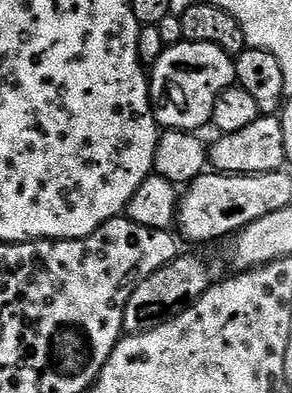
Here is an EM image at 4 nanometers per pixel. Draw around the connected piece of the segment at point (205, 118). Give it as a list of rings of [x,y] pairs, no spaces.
[[[184,40],[182,44],[173,44],[164,47],[149,68],[149,83],[151,86],[151,107],[155,110],[155,117],[160,129],[172,132],[198,133],[199,128],[208,127],[211,124],[213,106],[217,106],[217,98],[226,88],[235,84],[235,61],[221,46],[209,46],[209,42],[189,42]]]

